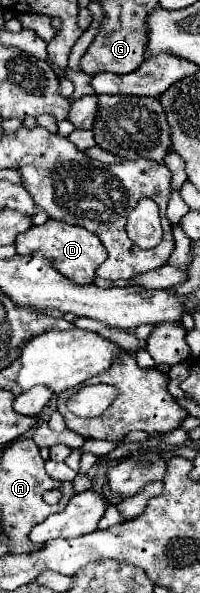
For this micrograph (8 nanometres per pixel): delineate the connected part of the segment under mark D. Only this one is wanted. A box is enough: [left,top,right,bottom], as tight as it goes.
[16,220,106,284]

